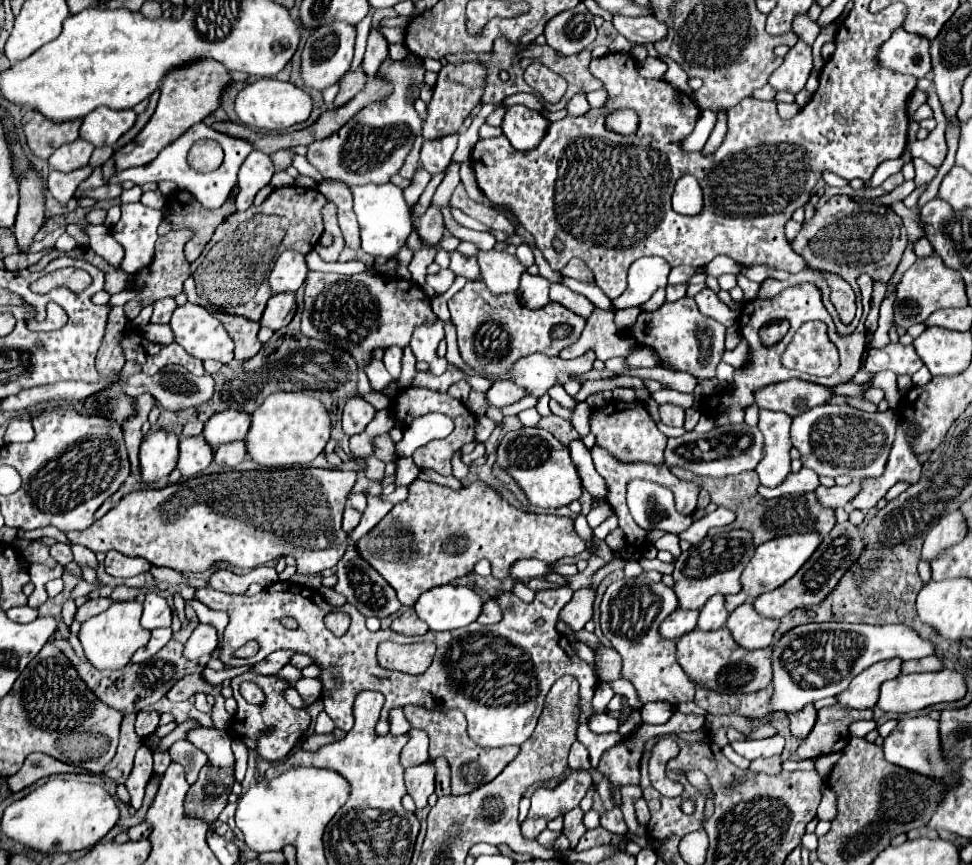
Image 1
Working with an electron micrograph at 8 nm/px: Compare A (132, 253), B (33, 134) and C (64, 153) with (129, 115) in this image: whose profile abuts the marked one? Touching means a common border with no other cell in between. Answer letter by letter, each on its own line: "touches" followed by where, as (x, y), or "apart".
A: apart
B: touches (80, 127)
C: touches (88, 141)

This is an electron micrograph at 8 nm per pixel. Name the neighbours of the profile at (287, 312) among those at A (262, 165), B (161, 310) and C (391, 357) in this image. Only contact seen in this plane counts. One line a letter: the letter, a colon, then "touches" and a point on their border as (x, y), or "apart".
A: apart
B: apart
C: apart

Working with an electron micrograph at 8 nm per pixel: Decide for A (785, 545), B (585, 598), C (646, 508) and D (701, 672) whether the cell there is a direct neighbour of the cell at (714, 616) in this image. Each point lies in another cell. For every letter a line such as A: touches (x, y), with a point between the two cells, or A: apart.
A: touches (725, 605)
B: apart
C: apart
D: touches (710, 630)

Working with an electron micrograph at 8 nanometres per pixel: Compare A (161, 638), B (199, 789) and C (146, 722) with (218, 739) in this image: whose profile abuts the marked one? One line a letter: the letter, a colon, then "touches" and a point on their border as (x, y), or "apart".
A: apart
B: touches (219, 766)
C: apart

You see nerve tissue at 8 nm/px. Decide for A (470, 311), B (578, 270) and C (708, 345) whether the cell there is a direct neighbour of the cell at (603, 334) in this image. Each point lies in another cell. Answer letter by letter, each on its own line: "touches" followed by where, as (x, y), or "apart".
A: touches (576, 341)
B: apart
C: touches (635, 343)

